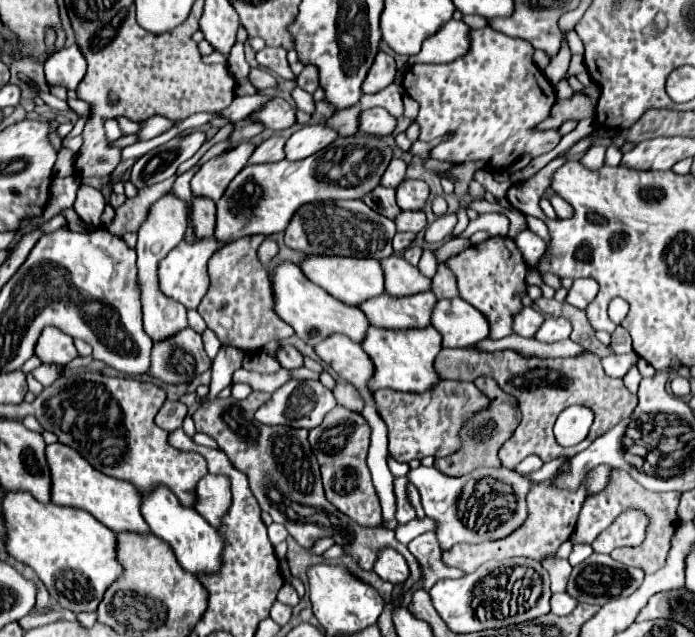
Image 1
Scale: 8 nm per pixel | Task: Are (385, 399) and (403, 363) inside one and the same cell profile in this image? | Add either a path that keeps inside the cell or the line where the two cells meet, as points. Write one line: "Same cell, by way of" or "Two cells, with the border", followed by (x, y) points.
Two cells, with the border (374, 394), (375, 391), (381, 389), (392, 389), (407, 393), (426, 393), (431, 391), (441, 379)

